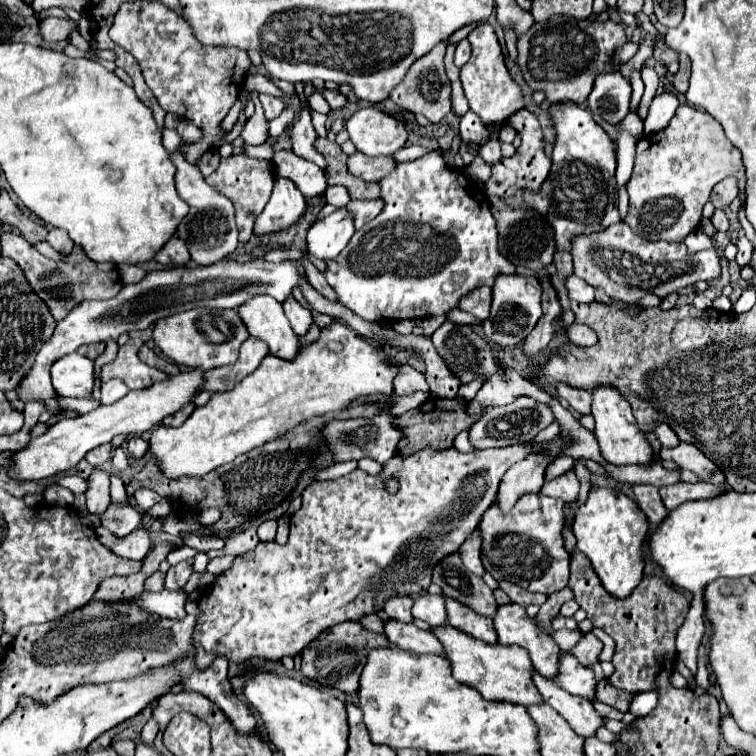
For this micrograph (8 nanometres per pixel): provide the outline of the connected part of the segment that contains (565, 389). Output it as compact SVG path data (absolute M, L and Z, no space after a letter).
M559 383L555 387L557 395L567 399L567 403L579 411L579 413L589 413L591 411L591 391L585 391L585 389L577 389L577 387L571 387L571 385L565 385L565 383Z

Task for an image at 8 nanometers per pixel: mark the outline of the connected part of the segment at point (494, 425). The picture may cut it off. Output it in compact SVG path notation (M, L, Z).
M519 397L511 405L505 407L493 407L489 409L477 423L471 425L469 429L469 443L475 449L489 449L489 447L507 447L515 443L527 443L531 441L541 429L545 429L553 421L553 413L541 405L535 403L529 397Z

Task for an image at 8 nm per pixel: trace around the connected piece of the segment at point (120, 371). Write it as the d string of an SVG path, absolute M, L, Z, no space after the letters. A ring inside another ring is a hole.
M131 337L125 345L121 345L117 357L111 363L101 367L101 381L121 379L129 389L145 389L155 381L165 379L167 375L163 371L145 365L137 357L137 351L141 345L143 341L139 337Z

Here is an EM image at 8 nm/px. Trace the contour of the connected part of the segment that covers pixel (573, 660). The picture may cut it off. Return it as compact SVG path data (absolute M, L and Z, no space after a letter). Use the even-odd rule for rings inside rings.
M561 653L559 655L559 669L557 675L553 677L553 681L573 693L573 695L581 695L587 697L589 701L595 701L595 689L597 689L597 679L593 675L591 669L579 665L577 657L573 657L573 653Z

